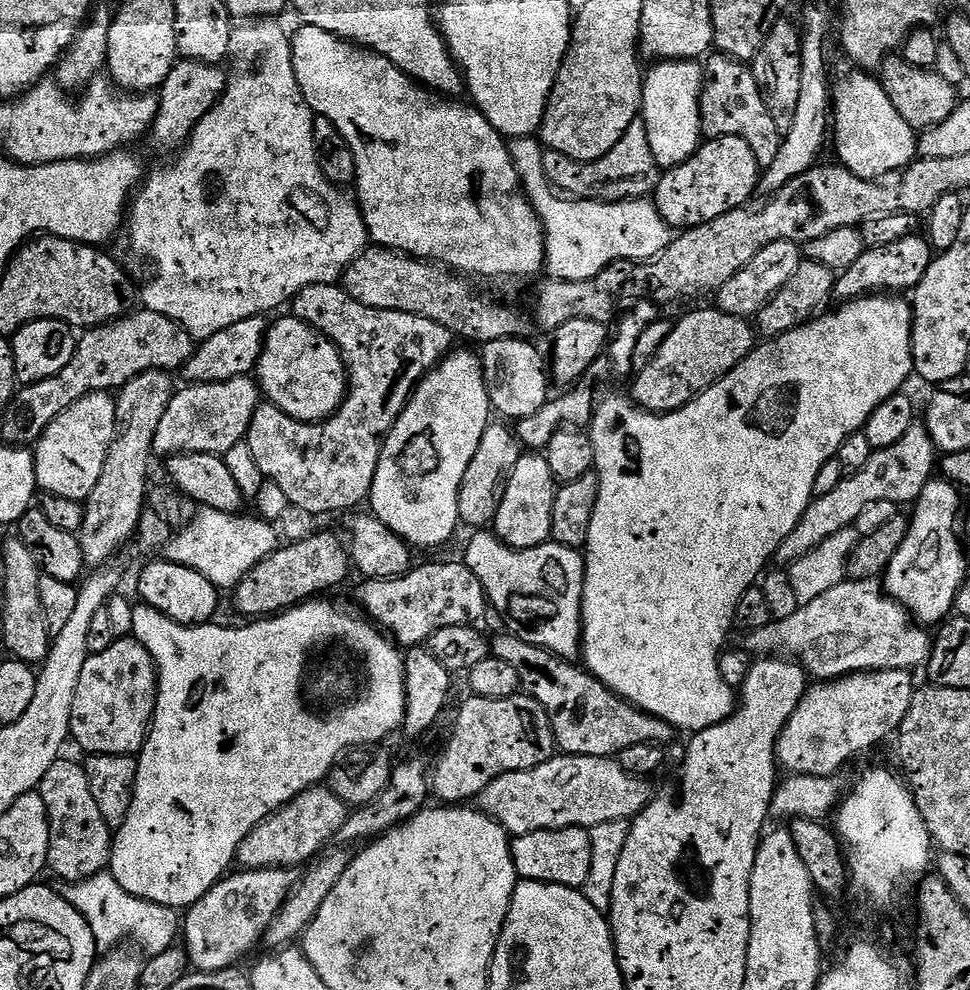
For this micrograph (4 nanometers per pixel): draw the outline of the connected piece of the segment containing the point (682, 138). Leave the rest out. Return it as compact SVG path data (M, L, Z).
M690 60L656 62L647 69L644 81L642 119L650 134L650 150L661 162L689 160L702 143L700 131L700 95L704 92L704 70Z

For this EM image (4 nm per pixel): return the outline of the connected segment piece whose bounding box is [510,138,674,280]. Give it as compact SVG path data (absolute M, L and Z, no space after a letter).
M516 138L511 141L510 151L512 153L512 161L520 175L520 182L524 186L524 192L528 195L528 203L538 214L538 218L544 227L544 263L546 272L551 279L554 280L589 280L598 275L604 268L617 262L647 262L656 259L661 252L668 249L668 243L674 239L673 233L670 231L668 223L660 217L655 203L651 199L641 198L639 200L581 200L579 198L565 198L557 189L552 187L552 183L546 178L546 170L544 169L545 149L542 147L541 141L536 138Z

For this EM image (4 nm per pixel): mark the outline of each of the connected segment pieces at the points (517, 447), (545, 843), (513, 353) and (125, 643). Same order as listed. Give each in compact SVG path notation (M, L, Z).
M504 422L489 423L482 434L482 442L478 442L478 451L474 453L474 458L470 458L470 466L466 466L466 475L458 490L458 514L465 529L484 530L495 525L498 506L502 506L506 486L521 455L522 445L515 431Z
M586 828L562 830L538 830L534 834L522 834L512 840L512 857L520 880L533 880L543 884L561 884L567 888L583 889L590 878L591 831Z
M507 336L483 345L479 353L492 411L508 422L519 422L530 418L532 414L538 414L538 410L542 410L542 406L550 399L550 368L545 353L543 356L530 341L524 339L520 336Z
M117 638L110 646L110 650L102 650L102 654L91 654L88 657L86 666L82 666L82 675L78 677L78 690L74 690L74 710L70 718L70 736L80 748L85 748L85 753L101 756L102 754L118 754L119 756L131 756L139 753L144 747L144 741L148 738L148 730L152 726L152 716L156 713L156 693L158 691L158 677L156 675L156 663L152 655L135 638Z

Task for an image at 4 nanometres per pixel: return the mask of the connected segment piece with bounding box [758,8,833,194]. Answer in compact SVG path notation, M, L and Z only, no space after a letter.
M808 8L802 23L802 87L798 94L798 106L794 113L794 123L788 132L783 133L778 150L778 158L770 167L763 169L758 185L761 193L774 194L786 182L806 174L817 167L824 143L830 140L830 113L832 110L833 85L828 84L828 31L832 20L824 8Z

